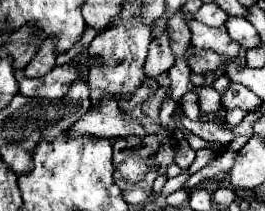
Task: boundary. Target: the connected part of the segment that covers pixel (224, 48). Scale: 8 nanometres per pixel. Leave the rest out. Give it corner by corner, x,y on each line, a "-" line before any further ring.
193,20
189,24
189,28
191,28
191,46
199,48
199,50
217,52
223,58
223,64
227,64
231,58
235,58
239,54
241,46
229,38
225,26
211,28
207,24

